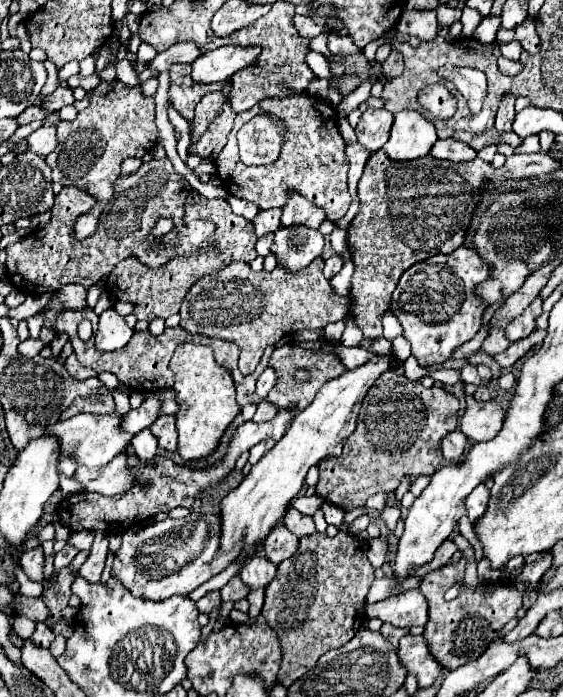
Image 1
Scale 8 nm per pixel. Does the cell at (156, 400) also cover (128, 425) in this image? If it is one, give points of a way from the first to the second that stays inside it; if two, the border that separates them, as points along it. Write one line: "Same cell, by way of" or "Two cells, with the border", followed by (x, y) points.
Same cell, by way of (148, 420)

